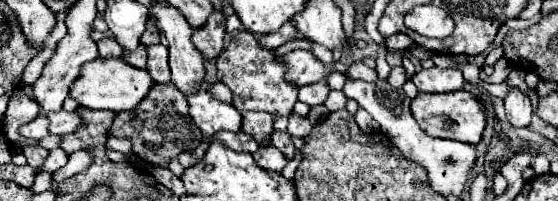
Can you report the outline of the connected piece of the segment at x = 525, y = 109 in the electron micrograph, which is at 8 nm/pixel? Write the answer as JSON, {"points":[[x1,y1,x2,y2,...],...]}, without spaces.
{"points":[[512,90,508,92,508,96,504,98,504,106,506,106,506,118,512,126,522,128,530,124,530,116,532,116,532,104,528,100,526,94,522,94,520,90]]}

